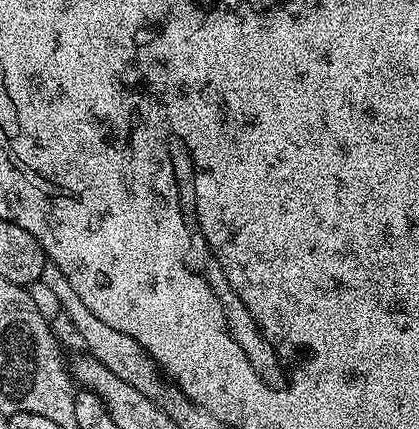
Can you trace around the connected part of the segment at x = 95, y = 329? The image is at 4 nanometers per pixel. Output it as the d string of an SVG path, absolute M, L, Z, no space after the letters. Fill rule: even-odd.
M47 265L41 274L41 283L44 284L48 291L55 297L59 303L58 308L65 314L69 315L73 324L81 334L85 343L86 352L103 365L115 373L120 380L127 381L129 385L134 385L135 389L143 393L151 400L158 400L163 393L163 387L159 379L156 364L148 357L144 347L138 345L133 338L127 337L125 333L120 333L117 329L111 329L111 325L104 324L95 313L87 309L79 298L79 293L71 289L71 281L64 277L58 267Z

